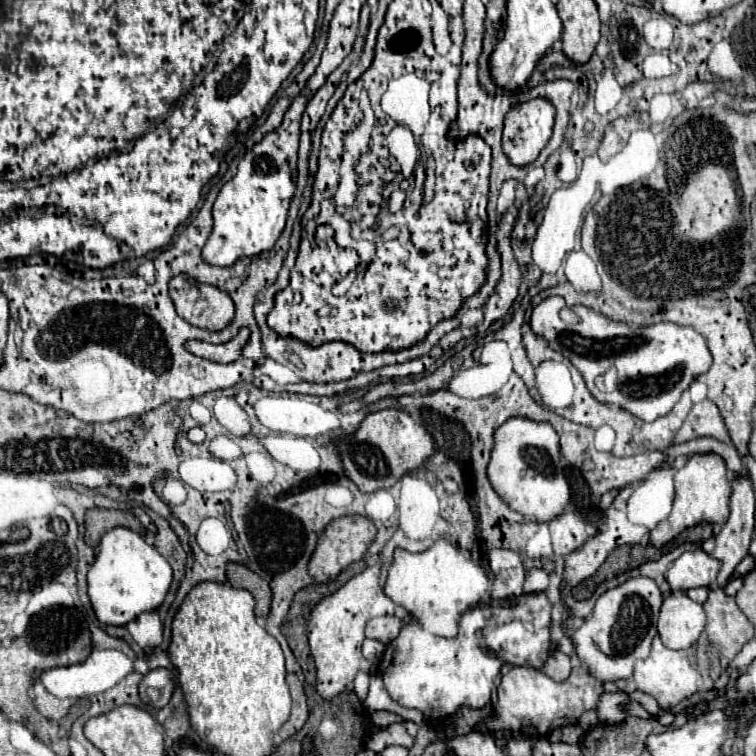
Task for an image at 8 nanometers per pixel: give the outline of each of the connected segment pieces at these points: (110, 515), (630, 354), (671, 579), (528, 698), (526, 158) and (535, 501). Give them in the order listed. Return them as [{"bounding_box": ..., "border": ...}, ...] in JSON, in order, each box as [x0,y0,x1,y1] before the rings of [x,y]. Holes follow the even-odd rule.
[{"bounding_box":[84,509,142,547],"border":[[[88,509],[86,517],[84,517],[84,541],[90,547],[96,547],[100,543],[100,537],[104,531],[112,529],[112,527],[128,527],[134,531],[142,531],[140,521],[130,513],[130,511],[120,511],[120,509]]]},{"bounding_box":[530,297,712,421],"border":[[[548,297],[534,307],[530,325],[534,333],[542,335],[548,345],[570,359],[570,363],[582,373],[588,391],[600,401],[618,405],[642,421],[654,421],[672,411],[682,391],[702,373],[710,369],[712,355],[706,347],[706,339],[692,327],[682,327],[676,323],[652,323],[630,327],[624,321],[614,321],[602,313],[594,313],[594,319],[580,321],[576,325],[578,345],[558,345],[558,311],[564,307],[562,297]],[[590,339],[590,343],[588,343]],[[568,349],[568,351],[560,351]],[[614,371],[614,389],[604,393],[596,387],[596,377]]]},{"bounding_box":[666,549,720,591],"border":[[[690,549],[682,553],[666,573],[666,581],[672,591],[686,591],[692,587],[710,587],[718,577],[720,561],[708,555],[704,549]]]},{"bounding_box":[480,665,604,737],"border":[[[576,665],[570,673],[570,677],[566,681],[554,681],[550,679],[546,673],[542,673],[540,669],[532,669],[532,667],[512,667],[504,677],[502,683],[498,685],[498,705],[496,705],[496,721],[486,721],[480,731],[484,731],[484,727],[490,731],[504,731],[504,733],[512,733],[512,735],[526,735],[526,737],[546,737],[550,731],[564,727],[564,725],[574,725],[578,723],[578,717],[586,711],[596,707],[596,701],[600,701],[600,693],[604,693],[602,681],[592,677],[588,673],[588,669],[584,669],[582,665]]]},{"bounding_box":[502,97,556,167],"border":[[[536,97],[532,101],[512,105],[512,109],[508,111],[504,119],[504,137],[502,137],[502,147],[508,159],[518,167],[532,163],[540,155],[540,151],[546,147],[552,135],[554,119],[556,119],[556,107],[546,97]]]},{"bounding_box":[488,417,570,521],"border":[[[512,417],[494,433],[494,449],[488,465],[488,479],[494,491],[528,521],[552,521],[570,501],[570,487],[560,465],[558,435],[548,423]]]}]

